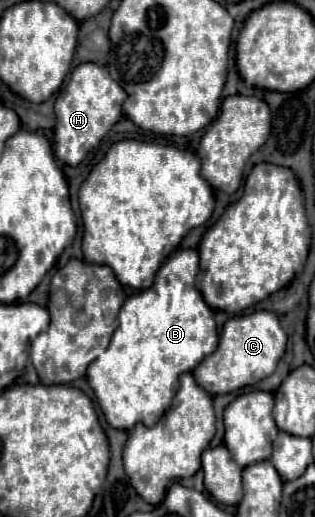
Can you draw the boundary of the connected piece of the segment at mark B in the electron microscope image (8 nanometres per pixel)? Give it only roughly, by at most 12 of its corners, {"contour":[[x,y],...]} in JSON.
{"contour":[[178,249],[129,297],[87,381],[111,427],[153,427],[217,347]]}

